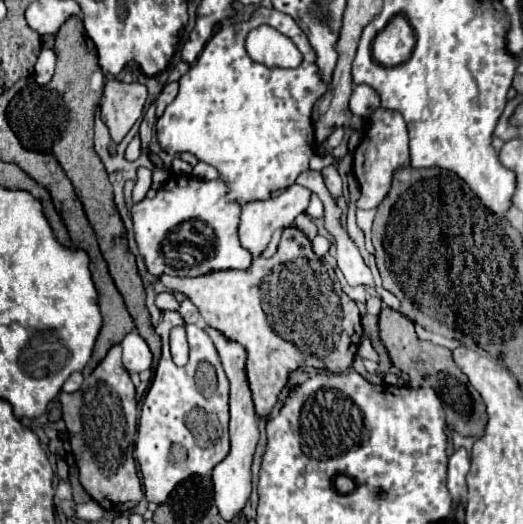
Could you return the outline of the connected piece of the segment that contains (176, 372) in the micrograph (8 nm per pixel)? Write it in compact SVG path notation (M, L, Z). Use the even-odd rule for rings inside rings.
M163 312L161 322L155 326L163 342L163 354L141 406L135 440L135 456L143 472L147 500L155 504L163 504L181 480L193 474L211 474L229 452L229 380L223 372L219 354L201 326L185 324L191 348L189 362L183 368L175 366L169 354L169 330L179 324L185 324L179 312Z

